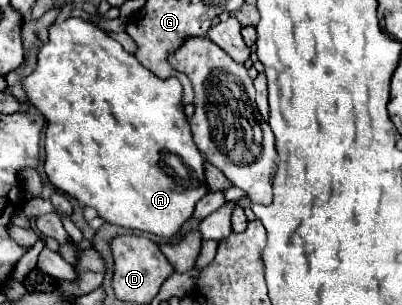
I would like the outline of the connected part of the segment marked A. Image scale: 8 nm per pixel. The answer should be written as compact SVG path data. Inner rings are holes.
M68 18L62 24L52 24L48 28L48 42L44 46L40 46L36 58L38 58L36 68L30 76L26 76L22 80L22 88L28 96L28 102L34 104L36 110L46 118L46 164L44 164L44 172L46 172L50 184L56 186L58 190L62 190L64 194L76 198L78 202L94 208L98 212L98 216L110 224L132 228L132 230L142 230L142 232L152 232L152 234L164 236L164 238L176 234L180 230L180 226L192 216L196 202L208 192L206 182L204 182L204 166L202 166L204 158L200 156L200 152L192 140L190 126L184 118L184 110L180 104L182 84L176 78L160 80L158 76L148 72L148 68L144 68L136 60L136 56L128 54L112 36L108 36L98 26L94 26L92 22L82 20L82 18Z

